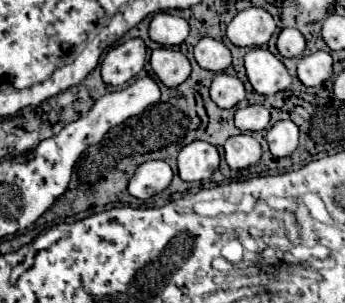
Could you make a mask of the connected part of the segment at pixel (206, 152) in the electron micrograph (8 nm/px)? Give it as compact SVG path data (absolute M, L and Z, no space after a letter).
M193 141L179 151L177 165L183 181L209 179L219 169L219 151L207 141Z

